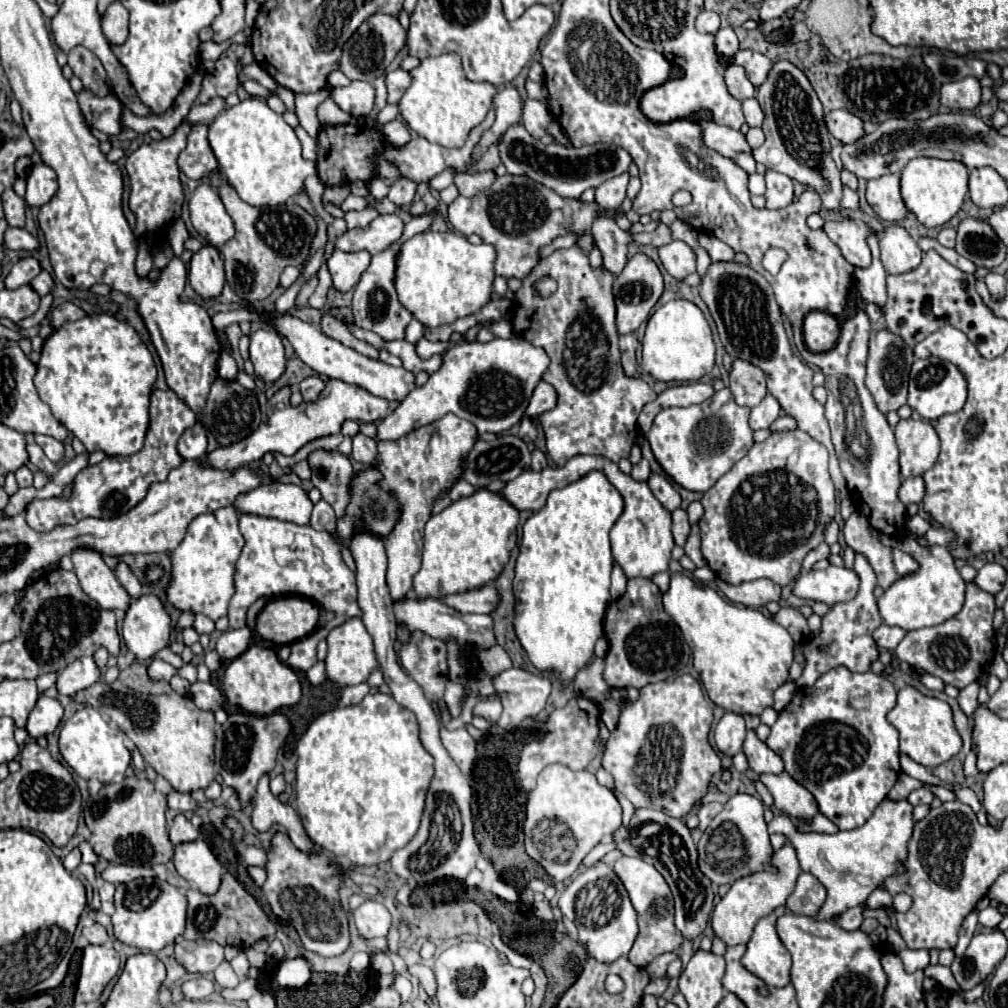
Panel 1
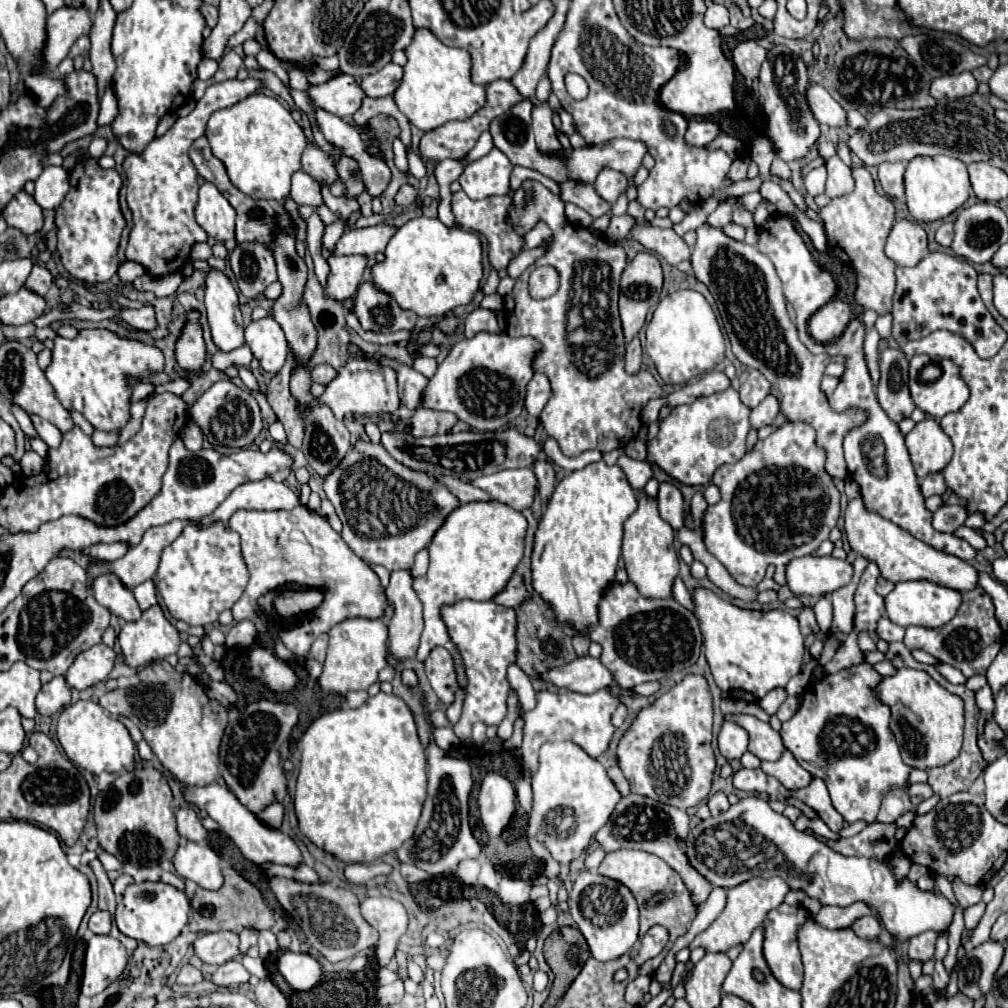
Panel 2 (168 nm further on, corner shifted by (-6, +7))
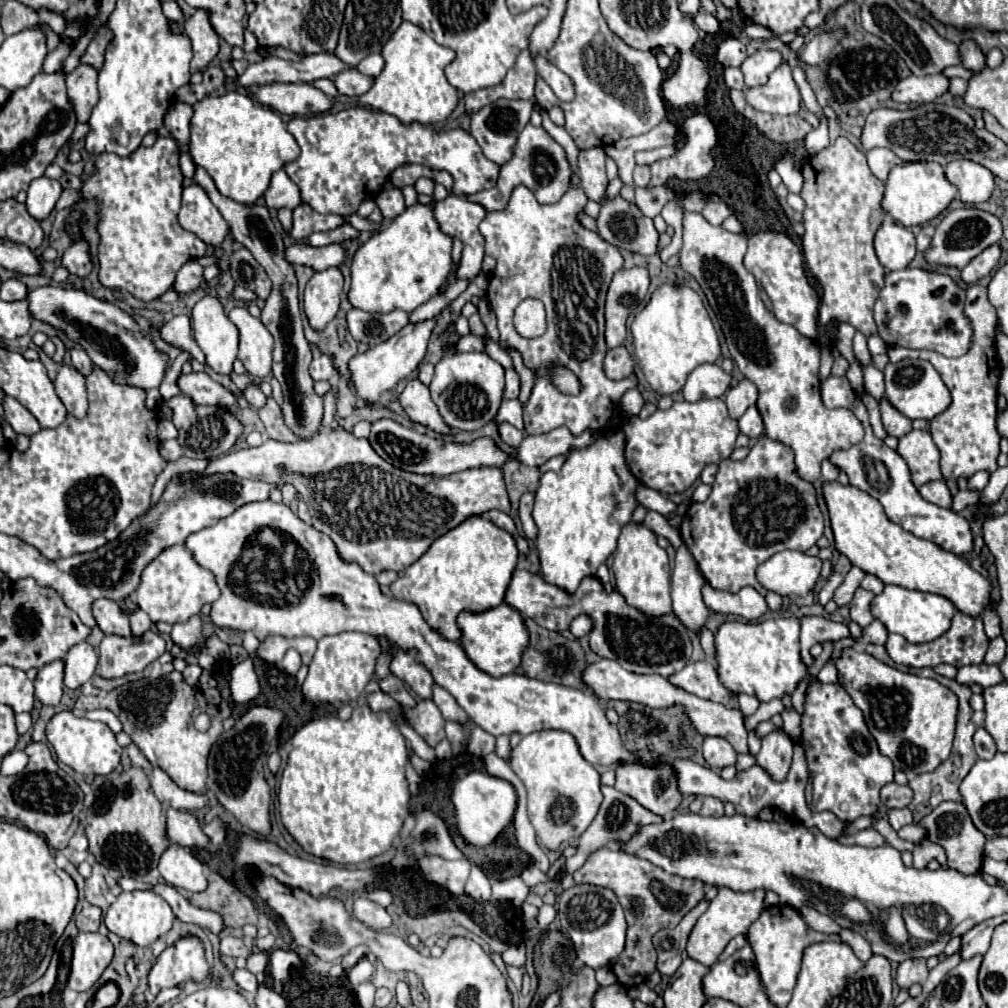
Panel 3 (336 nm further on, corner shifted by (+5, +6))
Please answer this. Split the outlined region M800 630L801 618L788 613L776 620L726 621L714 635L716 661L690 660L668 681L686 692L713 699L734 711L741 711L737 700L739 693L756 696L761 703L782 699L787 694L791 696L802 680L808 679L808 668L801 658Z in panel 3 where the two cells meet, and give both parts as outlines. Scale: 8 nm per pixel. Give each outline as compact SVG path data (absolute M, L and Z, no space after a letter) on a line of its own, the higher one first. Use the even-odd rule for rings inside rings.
M784 614L776 620L770 618L749 622L740 619L726 621L718 628L714 635L716 648L716 663L718 677L725 688L738 695L739 693L756 696L761 702L770 702L774 699L782 699L788 694L791 696L802 680L808 679L806 663L801 658L799 635L801 630L801 618L795 614Z
M707 659L698 662L690 660L680 672L670 676L668 681L700 698L713 699L726 708L741 711L737 695L722 685L718 677L717 665Z

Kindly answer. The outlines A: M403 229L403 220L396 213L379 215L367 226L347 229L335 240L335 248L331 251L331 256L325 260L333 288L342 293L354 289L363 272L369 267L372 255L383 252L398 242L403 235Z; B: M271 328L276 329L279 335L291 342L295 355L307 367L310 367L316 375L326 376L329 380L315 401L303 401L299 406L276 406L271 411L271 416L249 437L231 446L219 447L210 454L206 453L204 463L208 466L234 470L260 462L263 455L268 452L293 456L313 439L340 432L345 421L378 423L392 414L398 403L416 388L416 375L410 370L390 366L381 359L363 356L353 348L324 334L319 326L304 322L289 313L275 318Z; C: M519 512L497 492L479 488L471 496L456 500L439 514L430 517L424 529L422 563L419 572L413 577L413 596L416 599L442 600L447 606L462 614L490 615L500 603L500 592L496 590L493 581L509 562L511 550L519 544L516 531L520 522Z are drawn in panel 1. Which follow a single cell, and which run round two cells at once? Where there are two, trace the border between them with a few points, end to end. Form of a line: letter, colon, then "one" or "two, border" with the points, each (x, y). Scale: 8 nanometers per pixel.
A: two, border (335, 248), (348, 252), (366, 250), (371, 255)
B: two, border (329, 379), (337, 378), (350, 382), (370, 391), (374, 395), (394, 400), (397, 403)
C: two, border (492, 582), (487, 582), (476, 589), (445, 595), (441, 599)

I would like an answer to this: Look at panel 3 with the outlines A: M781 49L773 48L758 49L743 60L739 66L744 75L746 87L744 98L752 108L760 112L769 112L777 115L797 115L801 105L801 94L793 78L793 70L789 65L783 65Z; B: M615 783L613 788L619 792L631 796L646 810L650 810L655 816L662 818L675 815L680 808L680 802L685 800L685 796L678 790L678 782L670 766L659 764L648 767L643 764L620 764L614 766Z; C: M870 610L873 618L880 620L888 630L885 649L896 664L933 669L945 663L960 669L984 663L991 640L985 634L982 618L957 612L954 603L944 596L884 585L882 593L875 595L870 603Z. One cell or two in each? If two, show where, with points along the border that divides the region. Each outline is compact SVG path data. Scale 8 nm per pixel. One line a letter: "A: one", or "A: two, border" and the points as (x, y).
A: two, border (781, 64), (763, 83), (746, 87)
B: one
C: two, border (956, 610), (949, 627), (930, 641), (911, 643), (899, 633), (888, 633)

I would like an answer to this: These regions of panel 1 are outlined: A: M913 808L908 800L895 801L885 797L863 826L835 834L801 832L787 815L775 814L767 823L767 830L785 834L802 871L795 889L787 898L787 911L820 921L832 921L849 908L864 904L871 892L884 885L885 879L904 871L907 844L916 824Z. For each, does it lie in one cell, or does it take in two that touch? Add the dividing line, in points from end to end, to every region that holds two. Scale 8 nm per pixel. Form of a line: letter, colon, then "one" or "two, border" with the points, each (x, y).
A: two, border (802, 872), (811, 873), (825, 888), (825, 897), (817, 908), (814, 917)

